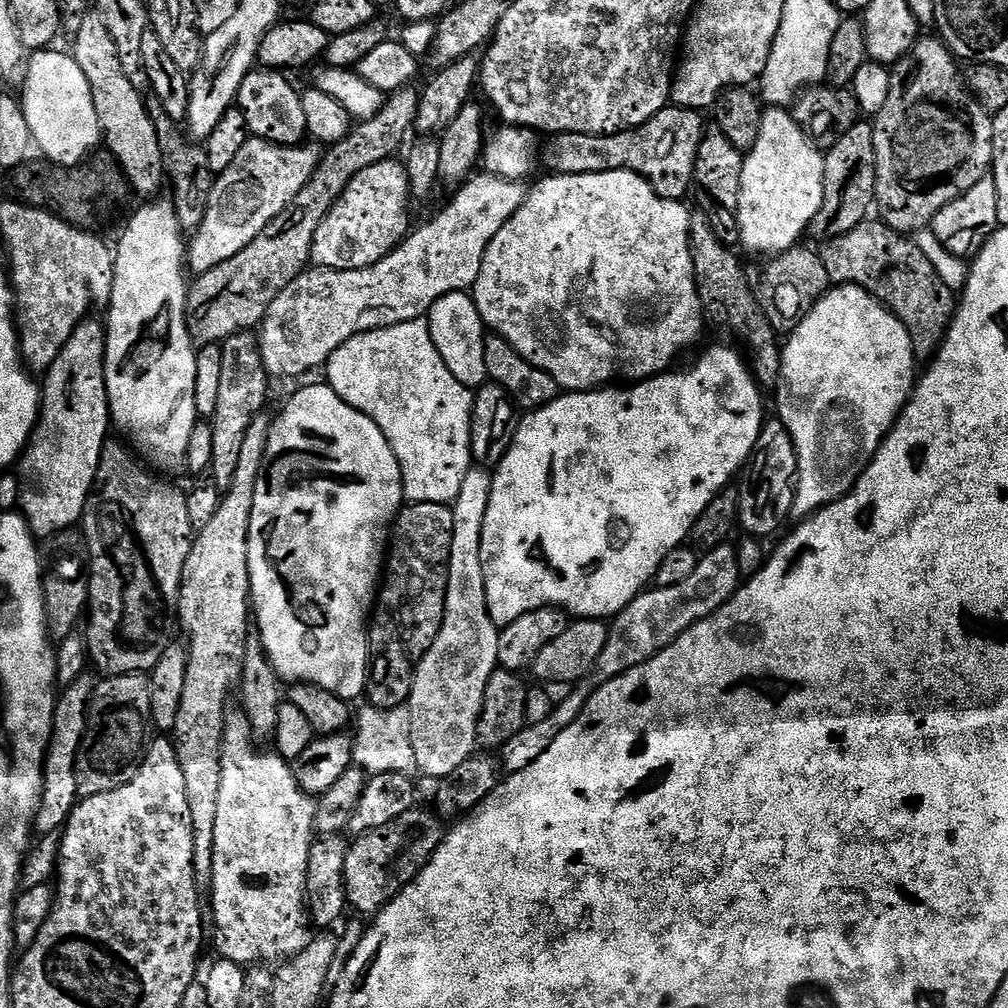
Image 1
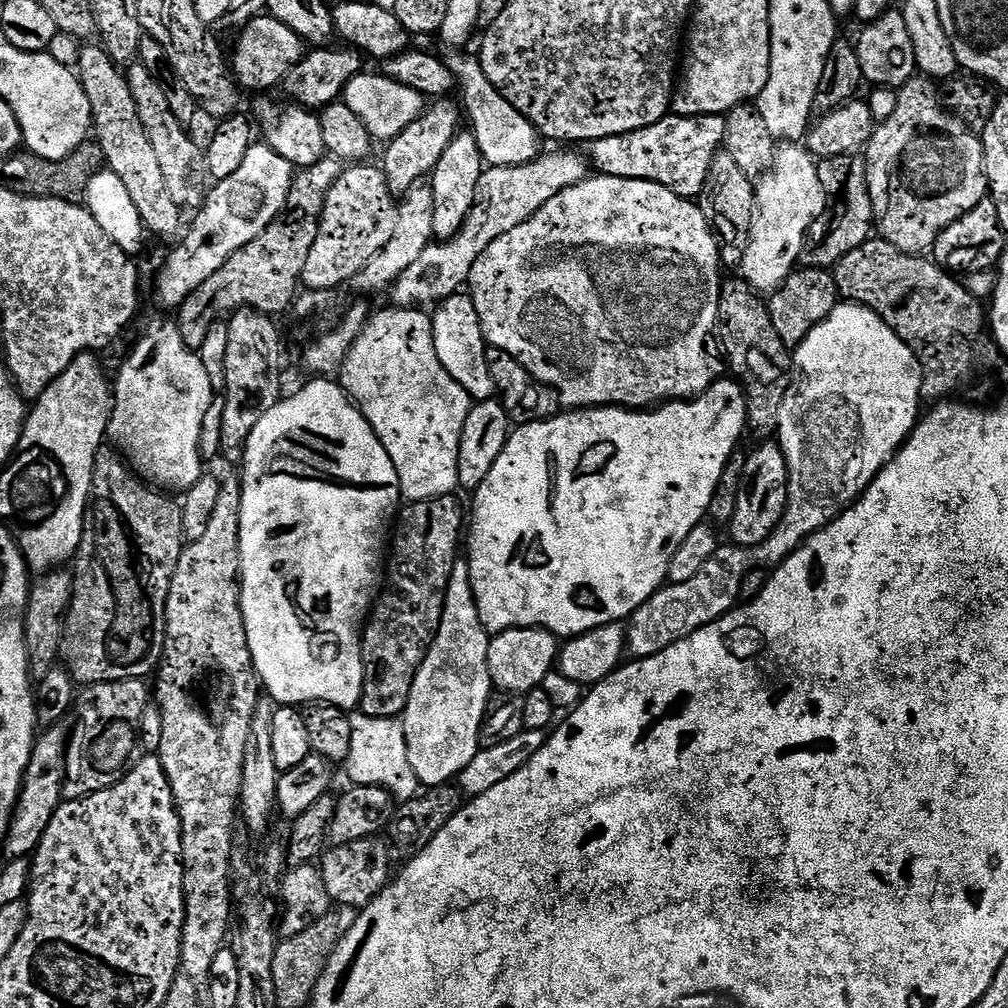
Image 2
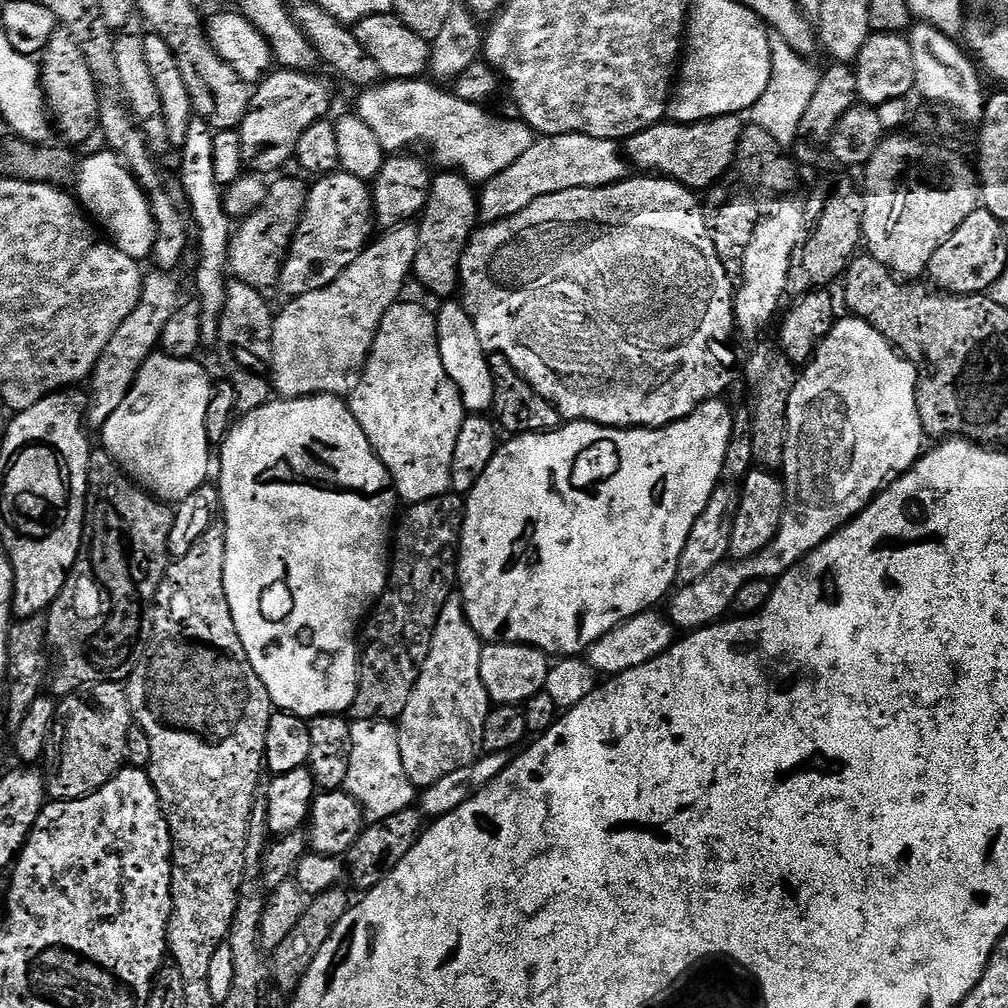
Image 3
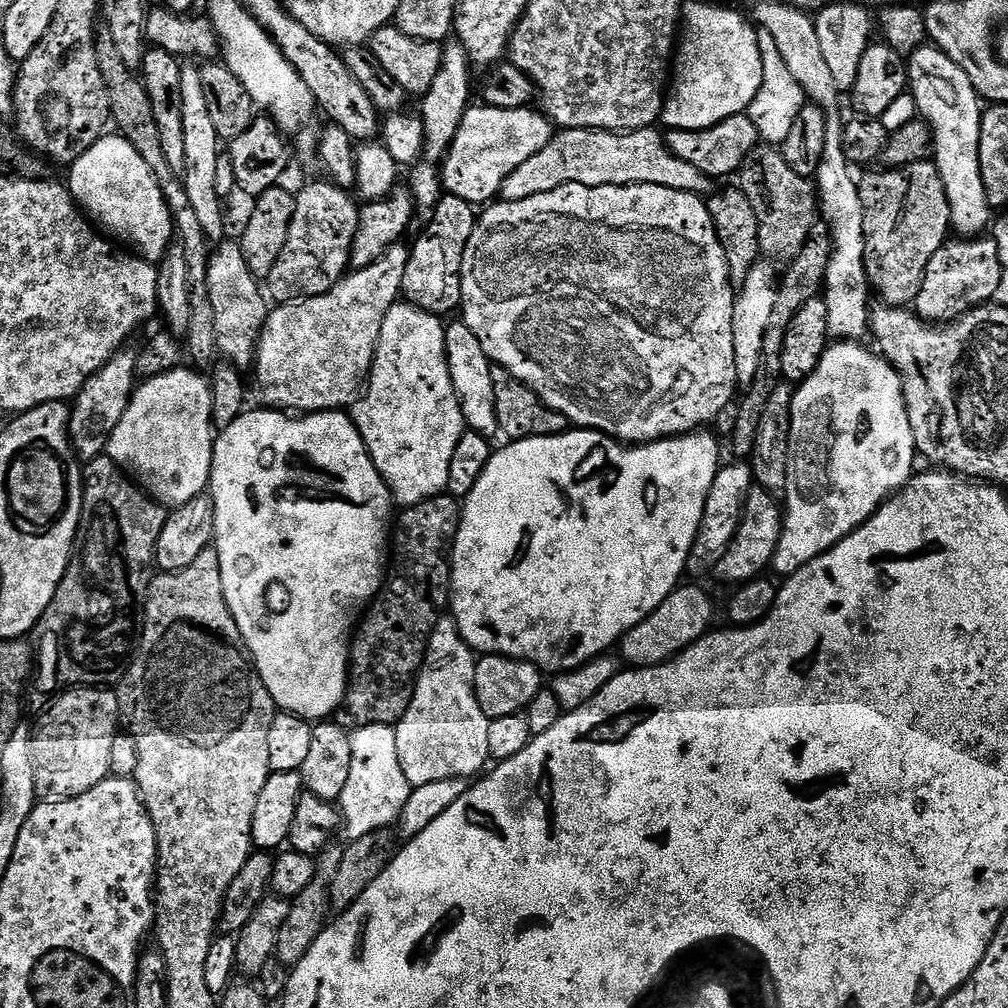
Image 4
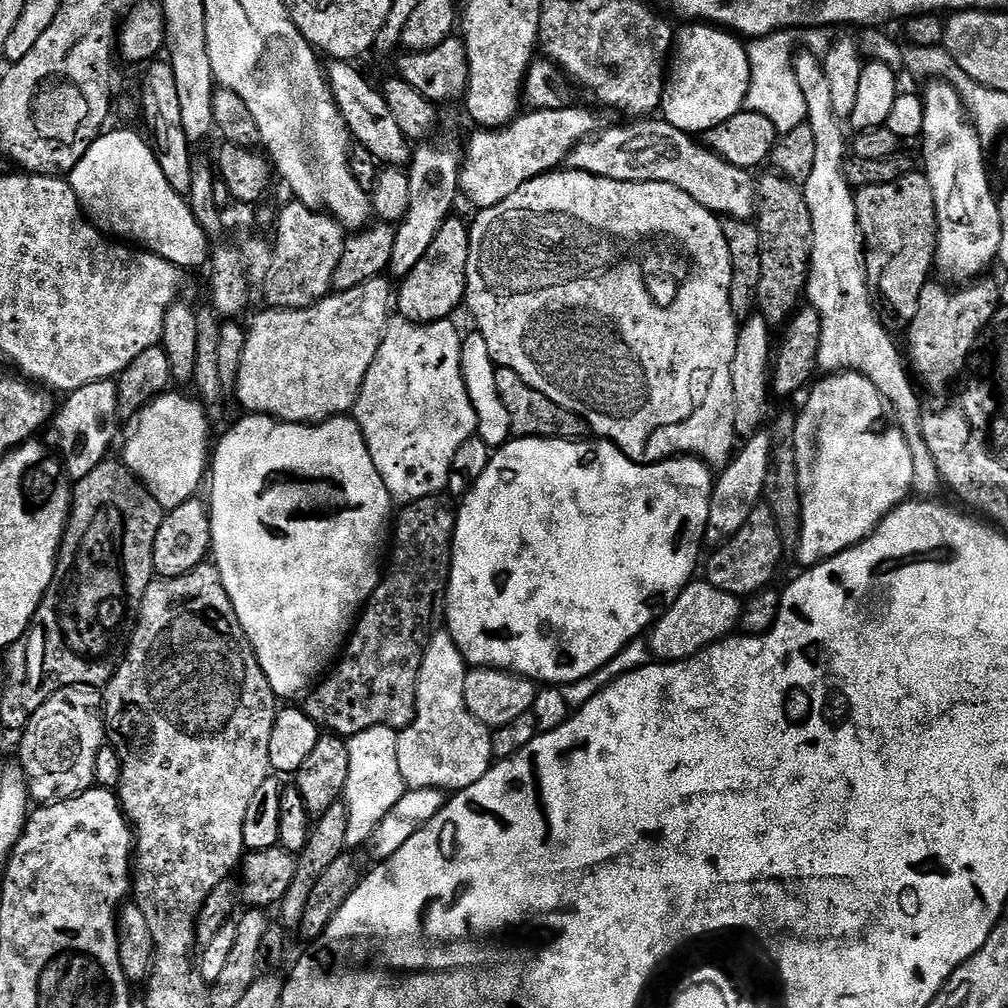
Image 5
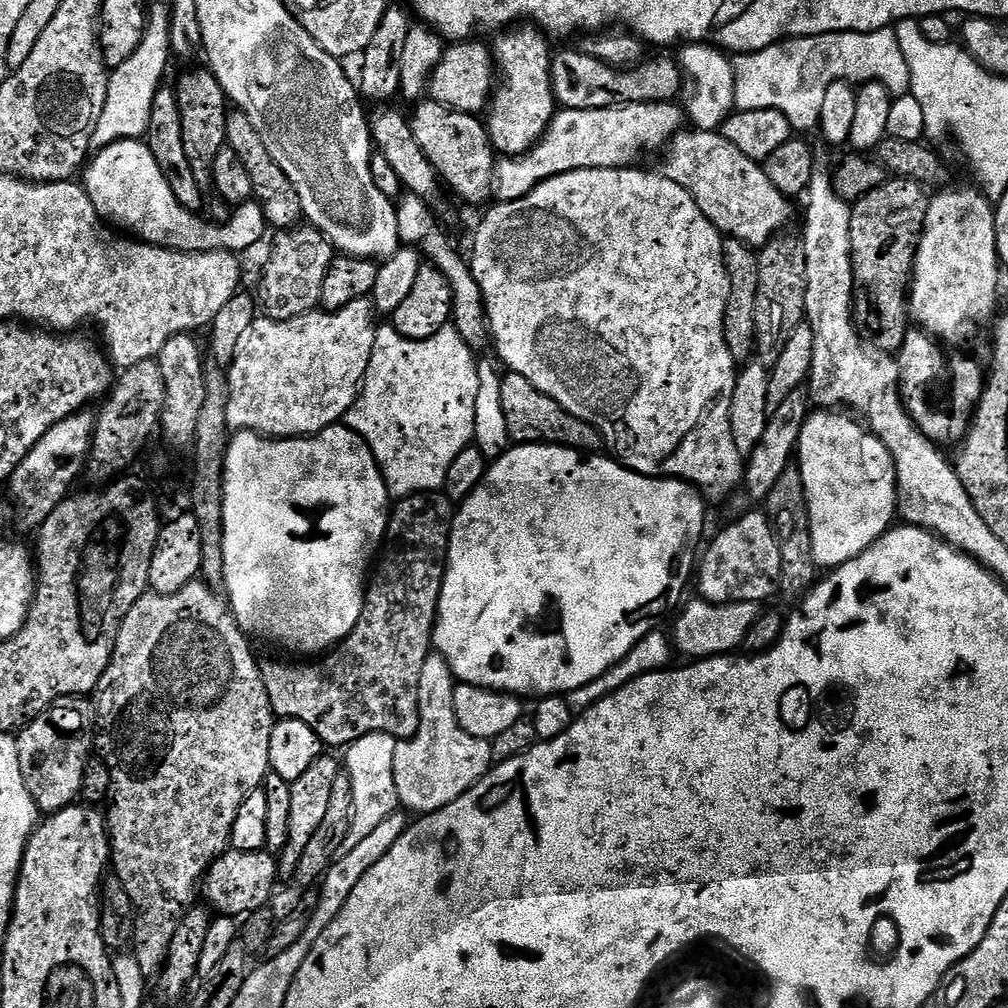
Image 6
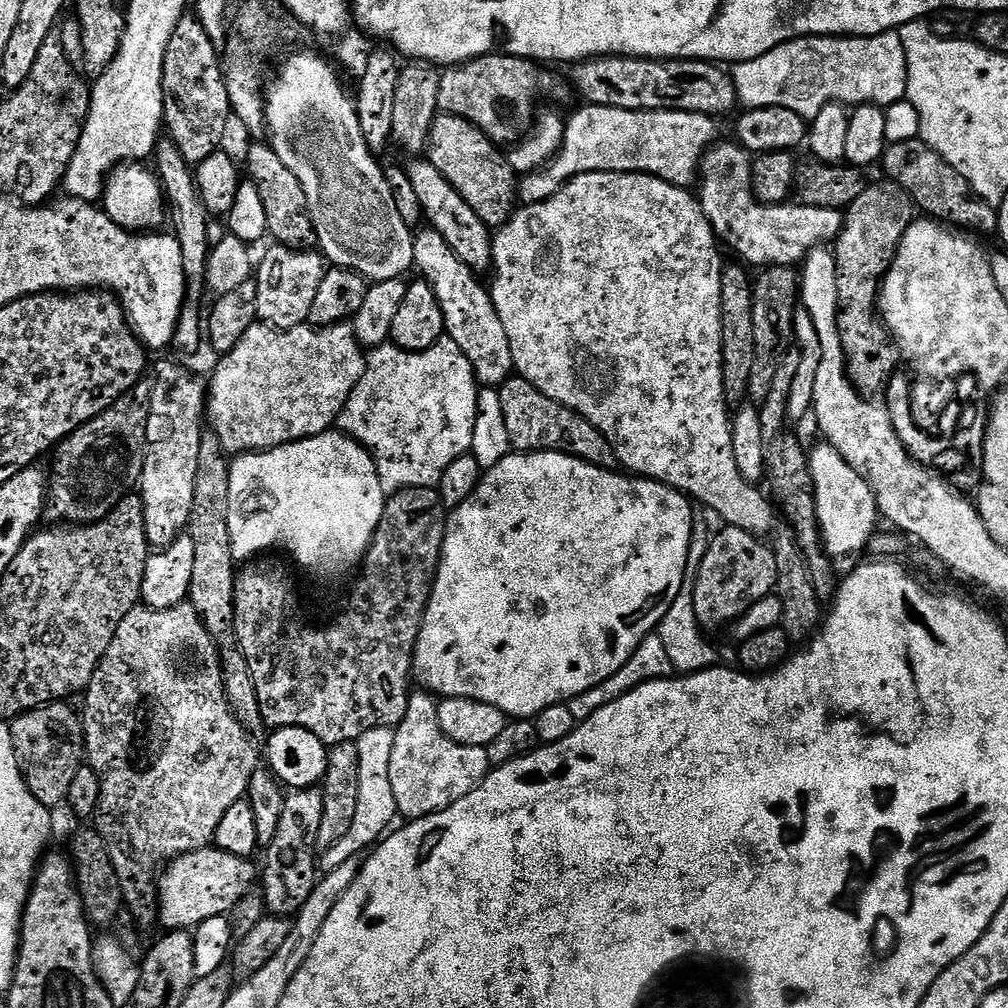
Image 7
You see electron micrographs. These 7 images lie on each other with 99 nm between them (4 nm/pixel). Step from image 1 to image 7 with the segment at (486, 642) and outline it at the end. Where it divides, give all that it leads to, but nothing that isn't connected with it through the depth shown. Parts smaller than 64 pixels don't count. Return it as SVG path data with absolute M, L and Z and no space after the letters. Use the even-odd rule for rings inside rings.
M413 691L408 697L406 718L394 729L396 737L394 750L390 754L390 787L394 790L397 813L408 820L420 820L423 816L449 808L454 802L473 792L490 771L487 748L462 746L442 734L442 726L438 726L436 706L437 701L427 691Z

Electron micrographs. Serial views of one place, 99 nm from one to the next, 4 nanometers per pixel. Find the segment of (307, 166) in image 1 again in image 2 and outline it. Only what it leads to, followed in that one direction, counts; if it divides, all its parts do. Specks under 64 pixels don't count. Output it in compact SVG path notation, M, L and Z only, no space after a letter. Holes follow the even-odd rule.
M263 142L253 143L246 150L242 166L225 180L215 181L216 189L207 193L204 207L195 213L192 225L179 237L176 249L164 260L156 276L156 300L164 308L179 310L184 300L206 282L206 278L218 274L222 266L235 252L242 250L266 226L270 226L285 211L288 196L292 192L294 169L282 154L278 154Z

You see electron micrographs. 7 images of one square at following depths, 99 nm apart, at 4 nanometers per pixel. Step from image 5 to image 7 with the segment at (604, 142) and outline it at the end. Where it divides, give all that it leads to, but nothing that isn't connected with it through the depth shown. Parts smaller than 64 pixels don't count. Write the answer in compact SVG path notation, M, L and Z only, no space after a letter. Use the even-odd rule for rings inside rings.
M717 143L704 153L700 161L698 173L698 199L704 217L712 223L712 230L717 237L728 235L728 244L737 252L739 259L745 265L757 264L757 269L763 270L769 266L796 266L813 248L819 248L835 241L844 227L844 217L834 208L811 208L799 202L783 204L762 204L752 194L752 161L753 157L740 147L739 143Z

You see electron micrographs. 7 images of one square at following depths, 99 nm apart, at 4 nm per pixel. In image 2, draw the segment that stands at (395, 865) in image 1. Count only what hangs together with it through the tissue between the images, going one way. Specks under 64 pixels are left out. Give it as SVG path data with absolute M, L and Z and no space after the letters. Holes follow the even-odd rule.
M384 838L359 840L349 844L329 847L318 861L326 892L337 905L357 910L365 908L381 892L394 875L392 852L389 841Z

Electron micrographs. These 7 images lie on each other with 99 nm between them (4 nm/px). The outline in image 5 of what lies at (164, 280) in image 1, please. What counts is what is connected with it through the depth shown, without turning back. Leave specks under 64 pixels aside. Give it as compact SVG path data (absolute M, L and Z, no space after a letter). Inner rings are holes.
M169 390L148 401L133 415L136 417L124 436L122 463L136 475L154 502L165 510L182 506L182 502L199 493L196 491L203 480L205 483L206 469L210 464L210 421L200 400L191 398Z

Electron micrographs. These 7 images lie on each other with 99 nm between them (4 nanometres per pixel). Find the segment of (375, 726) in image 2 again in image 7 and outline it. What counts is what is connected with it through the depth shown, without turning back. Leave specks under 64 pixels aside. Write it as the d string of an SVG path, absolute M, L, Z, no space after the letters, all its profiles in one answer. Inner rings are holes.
M371 728L355 741L358 746L358 810L354 810L354 826L350 826L346 838L323 849L318 860L321 873L335 870L342 866L342 862L367 853L393 827L392 819L397 819L398 816L394 790L390 787L390 754L394 750L395 737L393 729Z

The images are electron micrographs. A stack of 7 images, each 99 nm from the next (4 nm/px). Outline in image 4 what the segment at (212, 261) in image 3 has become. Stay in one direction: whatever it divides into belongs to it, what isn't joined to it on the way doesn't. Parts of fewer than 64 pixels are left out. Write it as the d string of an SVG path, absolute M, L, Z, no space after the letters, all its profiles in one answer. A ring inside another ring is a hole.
M185 66L182 70L182 130L184 132L186 162L182 179L187 197L194 206L195 216L209 241L216 242L225 235L224 208L222 197L218 194L217 163L222 153L222 141L218 130L214 130L214 121L210 118L210 109L206 103L206 86L202 86L200 68Z

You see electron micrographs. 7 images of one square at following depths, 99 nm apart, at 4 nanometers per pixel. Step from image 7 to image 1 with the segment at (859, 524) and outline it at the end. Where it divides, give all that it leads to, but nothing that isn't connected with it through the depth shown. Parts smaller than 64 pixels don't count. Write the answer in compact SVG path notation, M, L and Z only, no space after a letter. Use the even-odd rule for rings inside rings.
M852 284L833 287L825 292L824 297L802 318L802 322L787 337L788 341L783 341L782 351L780 353L780 379L775 385L776 408L778 419L786 426L790 438L794 442L794 450L798 458L796 467L796 497L792 503L792 516L796 518L811 518L815 516L820 508L833 504L851 492L852 487L858 482L860 475L866 470L866 466L874 458L874 454L880 449L880 443L885 440L892 427L896 425L896 420L900 416L900 411L904 408L904 403L912 395L914 387L914 375L912 371L918 363L917 357L912 350L912 339L906 330L906 326L892 311L884 307L880 301L873 298L870 293L861 288L855 288ZM721 546L708 551L697 559L694 574L678 586L665 588L653 587L641 592L626 610L622 610L611 621L606 646L596 660L594 676L600 682L618 678L626 670L639 664L646 664L666 646L673 644L690 626L700 620L713 616L721 606L741 587L739 563L736 560L737 549Z

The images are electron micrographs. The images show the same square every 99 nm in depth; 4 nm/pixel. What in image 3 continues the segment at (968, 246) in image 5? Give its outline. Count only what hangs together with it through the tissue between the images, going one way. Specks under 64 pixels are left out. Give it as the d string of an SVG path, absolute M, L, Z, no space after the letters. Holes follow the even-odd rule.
M917 23L911 29L908 41L914 50L915 91L921 92L925 101L951 108L961 121L983 121L986 91L980 85L981 73L973 57L953 37L942 34L942 30L929 24Z

